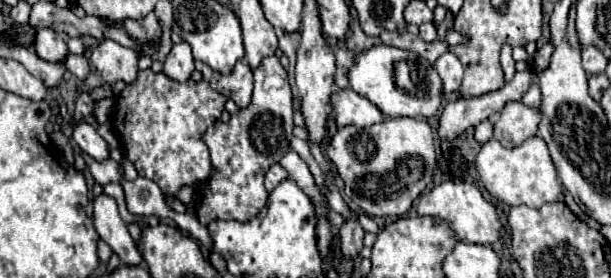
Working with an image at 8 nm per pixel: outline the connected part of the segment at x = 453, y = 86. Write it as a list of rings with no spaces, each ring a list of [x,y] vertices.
[[[445,53],[437,59],[435,63],[435,69],[443,81],[443,89],[445,89],[445,95],[451,95],[451,93],[457,93],[459,87],[461,87],[461,79],[463,79],[463,67],[461,67],[461,61],[453,55],[453,53]]]

